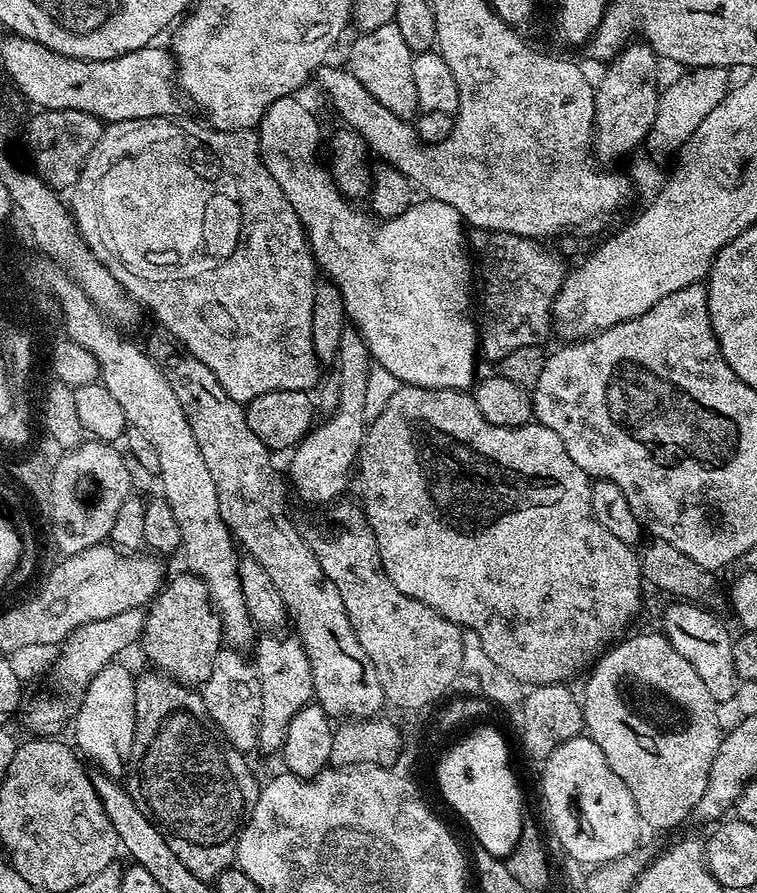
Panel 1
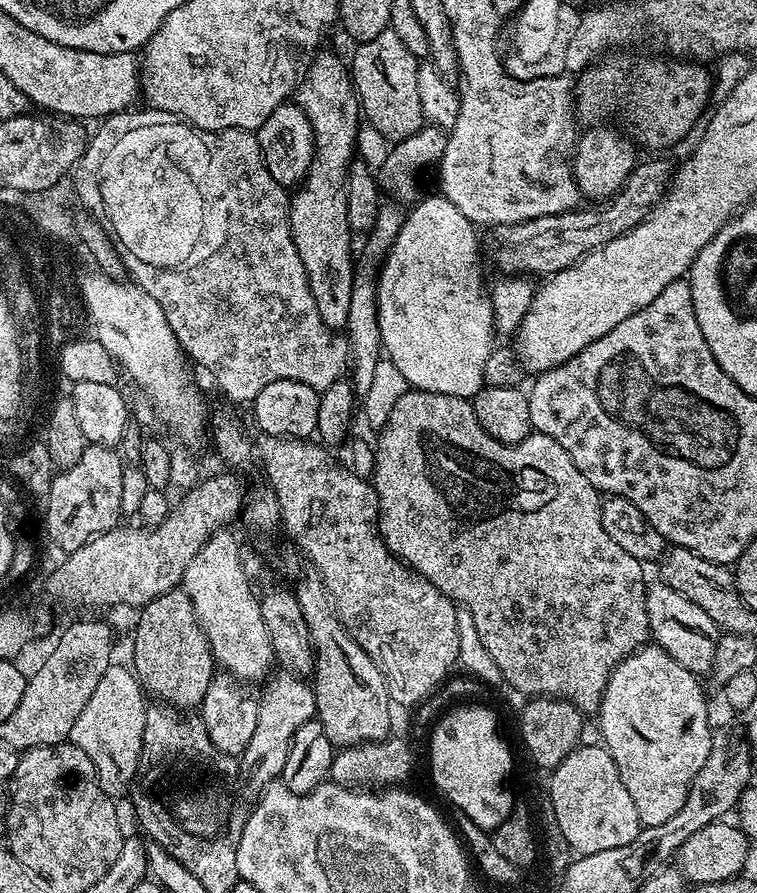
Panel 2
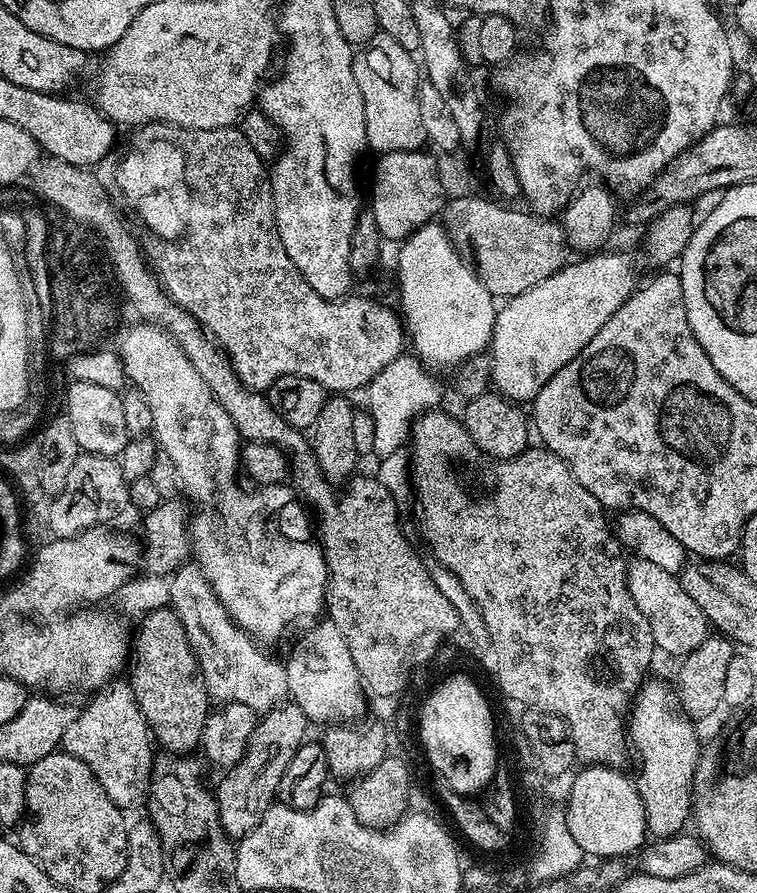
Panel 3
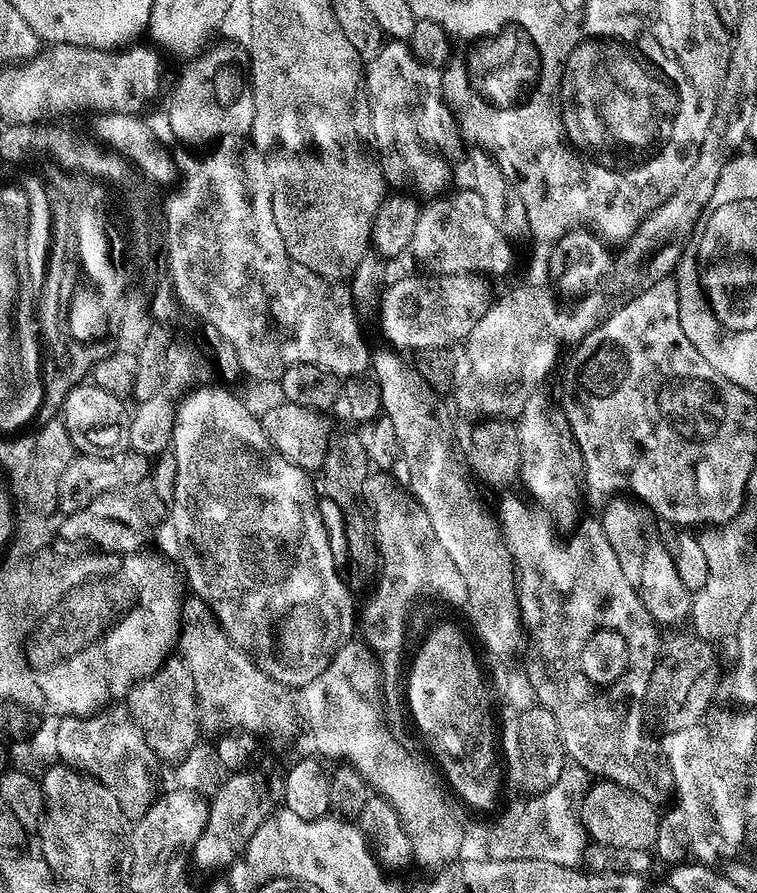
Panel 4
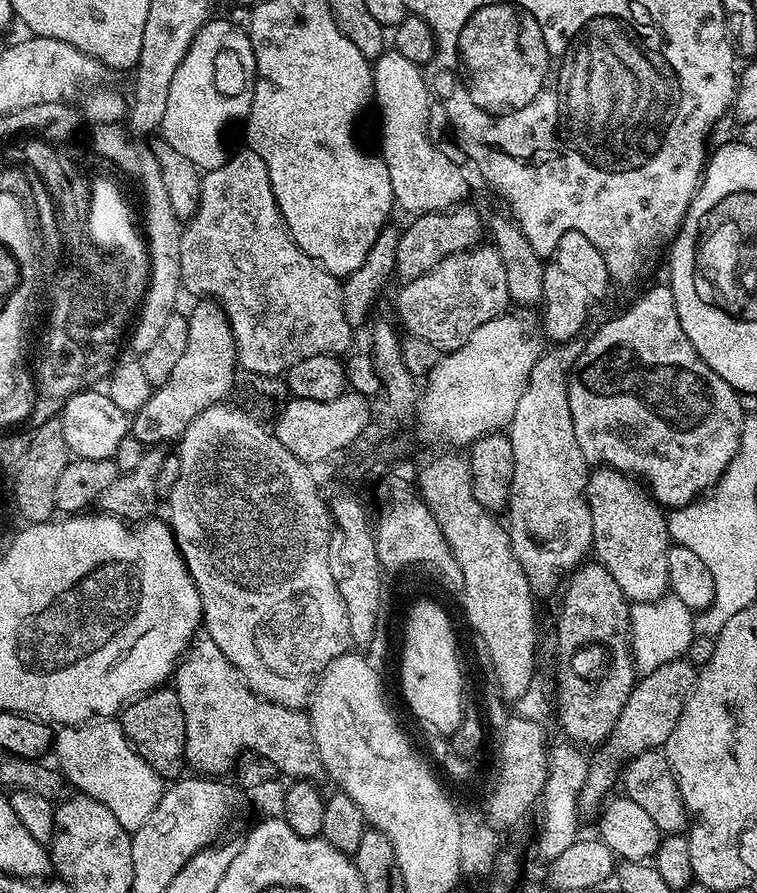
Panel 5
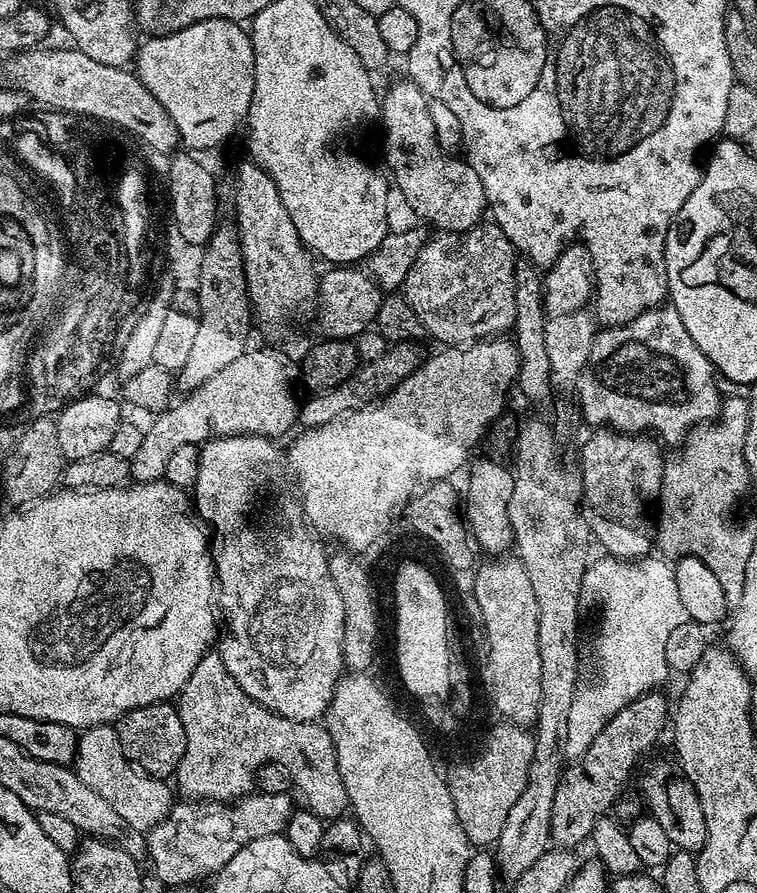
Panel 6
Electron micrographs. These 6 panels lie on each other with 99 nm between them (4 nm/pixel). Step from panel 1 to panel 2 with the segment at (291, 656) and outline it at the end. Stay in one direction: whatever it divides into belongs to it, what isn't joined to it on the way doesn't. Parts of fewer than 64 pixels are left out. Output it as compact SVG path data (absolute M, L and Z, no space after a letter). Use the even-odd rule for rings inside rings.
M287 670L278 672L263 685L264 693L259 693L258 722L250 737L250 746L246 746L244 755L238 760L243 783L257 790L263 790L277 778L283 777L286 758L290 758L292 739L294 734L298 734L298 726L316 715L315 687L309 681L307 684L303 675Z

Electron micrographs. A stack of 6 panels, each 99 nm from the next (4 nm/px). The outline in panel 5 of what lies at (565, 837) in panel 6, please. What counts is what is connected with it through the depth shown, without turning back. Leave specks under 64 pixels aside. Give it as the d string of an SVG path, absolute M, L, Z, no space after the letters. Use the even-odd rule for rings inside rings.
M679 658L671 660L668 663L663 663L656 670L645 673L632 688L632 693L626 698L626 706L622 706L622 710L618 714L618 720L614 722L612 732L608 739L604 741L600 752L596 757L592 756L588 773L586 774L585 784L581 788L579 797L579 807L599 809L601 805L609 799L612 787L617 787L618 777L622 772L622 762L627 762L639 752L650 752L653 750L663 749L664 743L670 738L670 734L674 734L674 726L678 722L678 718L684 709L684 701L688 699L688 694L691 691L692 685L695 684L696 678L695 665L689 659Z

